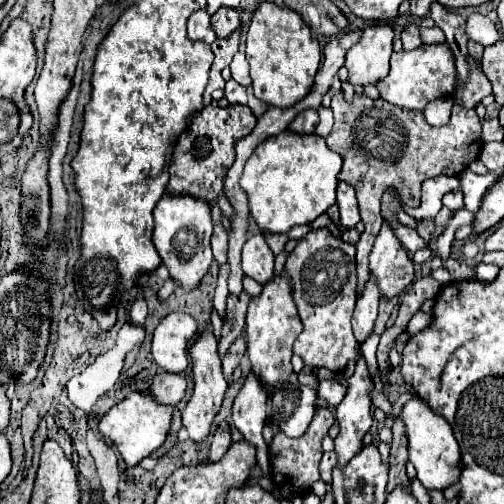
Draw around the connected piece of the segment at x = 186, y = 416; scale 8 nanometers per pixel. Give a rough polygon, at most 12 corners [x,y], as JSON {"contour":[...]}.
{"contour":[[211,326],[193,344],[195,388],[181,418],[209,436],[227,382]]}

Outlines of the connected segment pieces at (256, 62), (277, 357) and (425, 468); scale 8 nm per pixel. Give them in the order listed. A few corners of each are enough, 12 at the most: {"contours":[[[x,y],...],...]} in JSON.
{"contours":[[[263,2],[247,30],[253,94],[291,108],[313,88],[319,42]],[[283,270],[251,298],[247,354],[271,392],[293,374],[301,334]],[[423,400],[401,414],[409,462],[427,490],[461,476],[461,450],[449,422]]]}

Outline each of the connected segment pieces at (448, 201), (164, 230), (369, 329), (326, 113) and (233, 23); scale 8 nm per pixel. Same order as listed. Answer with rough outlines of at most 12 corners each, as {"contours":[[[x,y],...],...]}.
{"contours":[[[461,192],[445,194],[443,204],[451,212],[463,208]],[[165,194],[153,244],[171,278],[195,288],[213,262],[209,204]],[[369,280],[353,314],[353,334],[363,344],[373,334],[379,292]],[[325,106],[319,112],[315,134],[325,138],[333,128],[333,112]],[[219,8],[211,16],[215,34],[229,36],[241,26],[235,8]]]}

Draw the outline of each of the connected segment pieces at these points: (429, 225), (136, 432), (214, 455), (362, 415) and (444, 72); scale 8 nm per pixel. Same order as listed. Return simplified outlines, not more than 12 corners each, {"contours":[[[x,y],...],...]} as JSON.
{"contours":[[[435,218],[417,220],[417,232],[431,242],[431,234],[435,228]],[[129,394],[99,432],[135,466],[165,442],[173,406]],[[229,422],[215,430],[209,460],[217,462],[231,446]],[[363,358],[347,378],[335,414],[335,454],[343,468],[363,448],[373,424],[373,380]],[[447,44],[393,52],[375,86],[383,100],[423,110],[451,96]]]}

